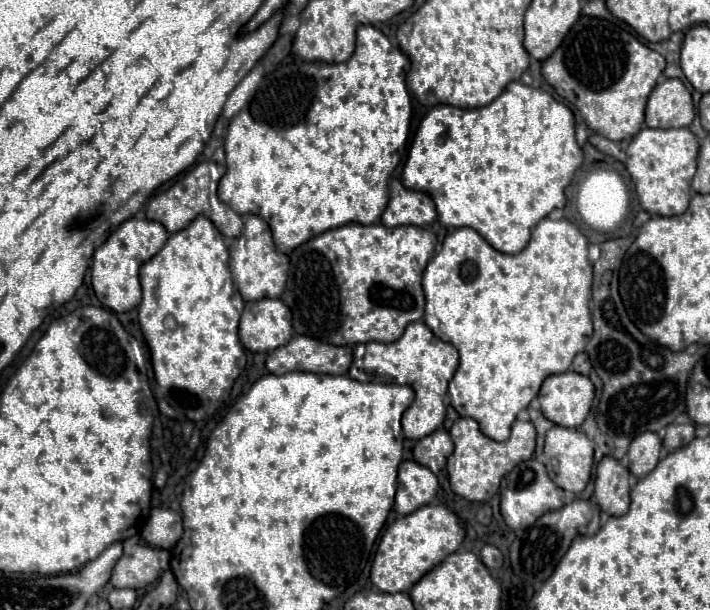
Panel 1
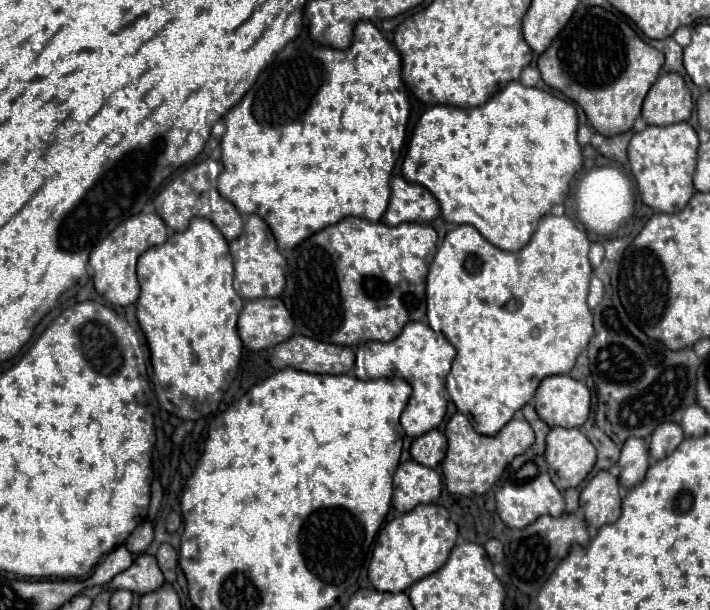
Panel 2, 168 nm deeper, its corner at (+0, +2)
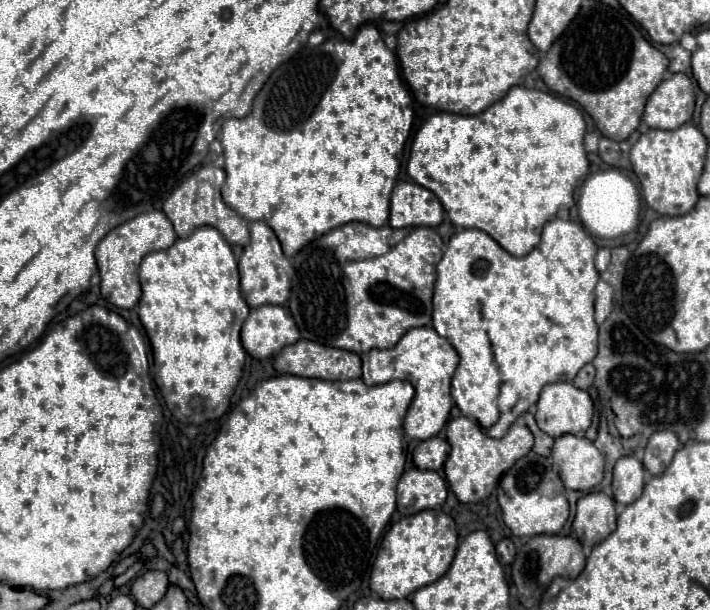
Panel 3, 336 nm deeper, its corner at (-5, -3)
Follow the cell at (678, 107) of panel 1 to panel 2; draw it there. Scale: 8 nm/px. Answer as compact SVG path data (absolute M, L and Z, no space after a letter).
M663 74L643 102L643 120L655 126L683 122L691 116L693 100L681 74Z

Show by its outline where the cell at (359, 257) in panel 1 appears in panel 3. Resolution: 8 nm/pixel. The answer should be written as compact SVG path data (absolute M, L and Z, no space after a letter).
M346 223L320 239L308 243L294 259L296 269L288 309L304 339L354 353L370 349L390 349L412 327L432 325L432 289L436 265L442 257L442 239L432 227L392 229L370 227L366 223Z

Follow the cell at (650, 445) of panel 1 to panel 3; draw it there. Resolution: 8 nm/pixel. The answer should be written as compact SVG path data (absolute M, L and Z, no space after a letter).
M634 455L618 459L618 463L614 467L614 481L612 481L612 491L614 491L616 503L628 505L642 495L644 473L646 471L644 471L642 461L638 461Z

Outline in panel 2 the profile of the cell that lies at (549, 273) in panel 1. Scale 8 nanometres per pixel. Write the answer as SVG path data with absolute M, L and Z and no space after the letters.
M543 216L531 242L519 252L499 250L469 224L447 232L429 266L426 316L429 326L445 334L457 350L457 358L447 374L447 394L457 410L469 416L479 434L495 436L513 418L513 414L533 398L543 378L569 374L577 356L587 348L593 336L593 316L587 306L593 268L587 252L587 232L579 230L567 216Z

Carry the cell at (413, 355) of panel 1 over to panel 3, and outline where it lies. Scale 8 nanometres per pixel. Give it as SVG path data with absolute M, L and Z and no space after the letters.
M418 327L410 329L392 349L372 349L361 355L361 379L367 386L388 383L392 379L406 379L414 385L416 395L410 403L410 411L404 419L404 431L408 437L424 441L442 431L442 427L450 419L450 379L458 367L458 353L456 349L432 327Z

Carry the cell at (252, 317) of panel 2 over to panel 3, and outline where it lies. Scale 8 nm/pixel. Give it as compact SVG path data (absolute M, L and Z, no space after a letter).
M262 305L250 311L242 325L242 345L254 359L266 359L300 339L290 311L280 305Z

